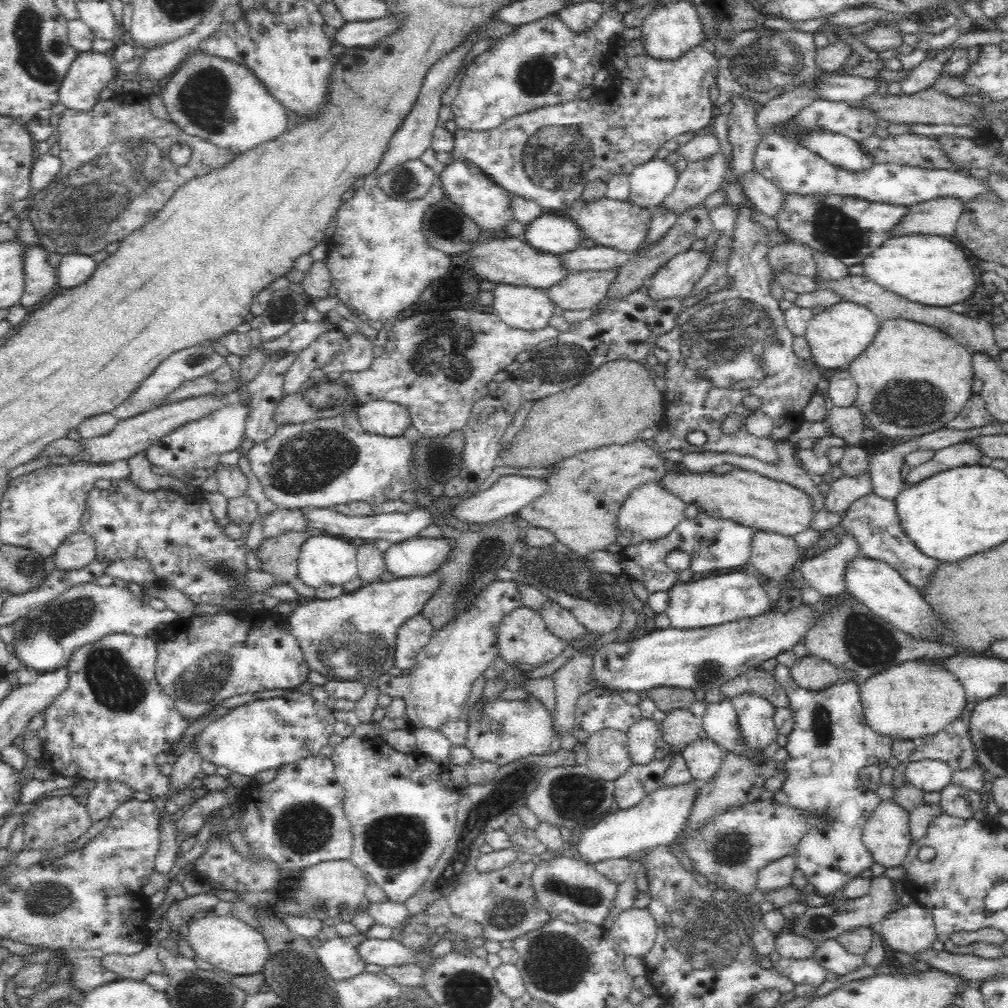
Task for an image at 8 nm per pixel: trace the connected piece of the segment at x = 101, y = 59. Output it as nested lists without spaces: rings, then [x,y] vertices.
[[[110,52],[79,53],[62,80],[58,102],[67,109],[88,112],[99,101],[98,94],[116,77],[116,70]]]

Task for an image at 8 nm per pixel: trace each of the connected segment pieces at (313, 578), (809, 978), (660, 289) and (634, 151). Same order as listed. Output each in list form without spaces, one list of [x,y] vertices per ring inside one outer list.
[[[326,533],[310,535],[301,546],[297,560],[297,576],[310,588],[318,588],[324,584],[340,586],[359,576],[357,565],[357,546],[337,536]]]
[[[780,958],[773,968],[781,975],[788,977],[795,984],[806,983],[814,987],[820,986],[825,980],[827,971],[815,962],[814,958]]]
[[[714,248],[710,252],[704,250],[686,250],[673,256],[651,278],[652,286],[648,286],[648,294],[652,300],[666,298],[686,298],[708,270]]]
[[[702,44],[693,46],[676,60],[652,58],[648,53],[627,57],[627,66],[617,71],[612,80],[587,101],[580,97],[522,113],[506,120],[496,128],[476,132],[456,129],[453,132],[454,160],[471,162],[498,186],[512,195],[532,200],[549,212],[568,209],[584,194],[588,182],[608,182],[614,174],[629,175],[638,165],[652,160],[665,142],[678,134],[706,131],[715,118],[717,104],[710,101],[708,88],[718,72],[718,60]]]

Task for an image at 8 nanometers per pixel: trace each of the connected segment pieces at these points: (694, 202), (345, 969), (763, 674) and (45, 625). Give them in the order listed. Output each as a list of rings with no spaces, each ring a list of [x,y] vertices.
[[[721,152],[689,162],[678,173],[676,186],[660,206],[680,216],[682,212],[703,203],[709,194],[720,190],[726,182],[725,165],[726,158]]]
[[[366,933],[356,936],[332,937],[322,941],[321,946],[315,947],[315,953],[320,965],[335,980],[348,980],[364,973],[368,962],[357,954],[357,946],[368,937]]]
[[[748,669],[746,672],[744,672],[744,674],[736,676],[734,680],[724,683],[719,687],[719,690],[722,691],[722,693],[724,693],[729,700],[739,696],[740,694],[752,693],[767,699],[776,709],[789,708],[788,695],[786,695],[786,692],[784,689],[782,689],[781,684],[772,677],[771,672],[764,669]]]
[[[84,582],[66,588],[60,596],[30,610],[12,624],[15,631],[12,641],[14,653],[22,667],[34,669],[38,674],[53,671],[57,666],[65,666],[75,648],[90,644],[105,634],[126,633],[148,637],[154,635],[158,624],[169,623],[175,618],[176,614],[170,609],[155,610],[149,603],[144,603],[142,597],[132,595],[128,587]]]

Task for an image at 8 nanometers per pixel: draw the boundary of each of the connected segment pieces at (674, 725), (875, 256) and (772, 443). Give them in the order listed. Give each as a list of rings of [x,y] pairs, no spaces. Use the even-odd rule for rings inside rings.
[[[674,709],[666,714],[660,726],[661,738],[668,743],[668,750],[680,752],[694,743],[703,730],[703,720],[689,709]]]
[[[912,234],[889,238],[861,263],[864,277],[912,302],[923,305],[962,303],[976,288],[976,266],[952,237]]]
[[[744,203],[744,205],[738,205],[736,208],[736,210],[738,210],[738,215],[737,220],[735,221],[734,239],[732,242],[734,252],[732,252],[732,255],[729,256],[728,267],[726,268],[726,277],[730,277],[732,281],[731,287],[727,290],[720,288],[717,284],[709,286],[707,289],[708,293],[706,293],[702,298],[695,299],[692,303],[685,305],[683,312],[676,317],[675,328],[668,332],[666,336],[660,336],[660,338],[656,340],[655,347],[666,350],[669,355],[668,362],[665,364],[665,376],[663,377],[663,380],[665,380],[665,391],[663,392],[664,415],[662,423],[659,424],[658,430],[655,430],[655,435],[653,436],[654,442],[658,444],[658,448],[661,450],[661,454],[672,449],[680,451],[686,450],[686,452],[689,453],[694,450],[704,450],[718,453],[734,453],[740,456],[753,456],[762,462],[776,464],[779,456],[777,451],[777,442],[788,440],[790,434],[799,430],[801,424],[805,421],[803,419],[804,407],[808,404],[808,402],[810,402],[810,397],[816,392],[816,384],[818,384],[819,380],[822,378],[822,375],[820,375],[820,372],[818,371],[818,367],[813,364],[812,360],[805,361],[797,358],[793,352],[793,339],[795,337],[791,333],[791,330],[785,325],[783,310],[781,310],[778,306],[779,300],[776,300],[771,295],[771,284],[774,282],[774,280],[772,280],[774,278],[774,274],[772,274],[773,269],[769,266],[767,257],[768,252],[772,248],[771,244],[769,244],[769,231],[764,226],[756,224],[756,222],[752,219],[753,210],[751,210],[751,208],[752,203],[749,206]],[[745,394],[754,394],[754,396],[758,396],[761,400],[761,406],[758,410],[768,414],[768,416],[772,418],[772,421],[774,421],[774,428],[772,428],[770,436],[767,436],[766,438],[758,438],[757,436],[746,432],[745,418],[751,413],[751,410],[742,403],[742,398]],[[728,413],[738,413],[738,415],[740,415],[740,426],[738,426],[738,430],[736,430],[736,432],[732,432],[732,434],[724,434],[721,431],[720,426],[720,423],[725,419],[725,416]],[[693,430],[701,430],[706,434],[707,441],[702,446],[694,446],[686,441],[686,435],[688,432],[692,432]]]

